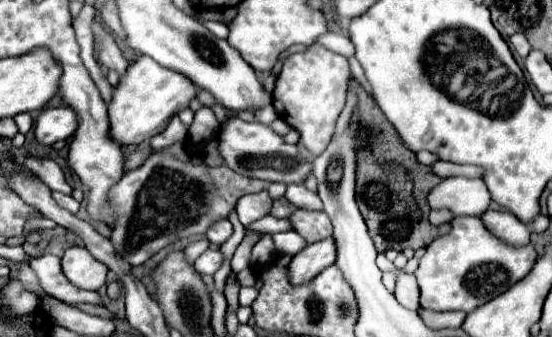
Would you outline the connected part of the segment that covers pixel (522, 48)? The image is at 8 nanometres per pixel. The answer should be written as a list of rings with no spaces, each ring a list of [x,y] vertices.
[[[515,33],[515,35],[511,37],[511,43],[513,43],[513,47],[517,49],[517,53],[519,53],[523,59],[529,55],[531,45],[529,45],[529,41],[525,39],[525,35],[523,35],[523,33]]]

